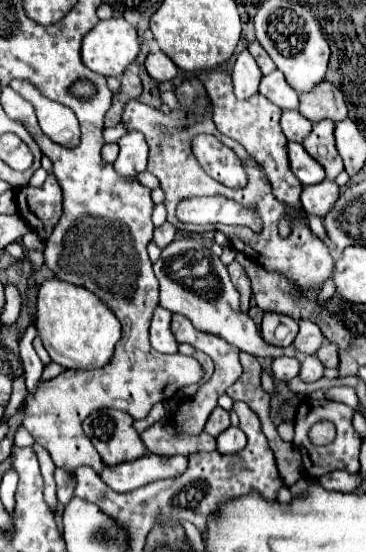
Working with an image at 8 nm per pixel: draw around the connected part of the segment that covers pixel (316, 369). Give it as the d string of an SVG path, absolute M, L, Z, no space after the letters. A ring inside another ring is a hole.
M306 355L304 357L304 361L300 363L300 379L302 381L316 381L316 379L320 379L322 377L322 365L320 365L320 361L314 357L314 355Z

